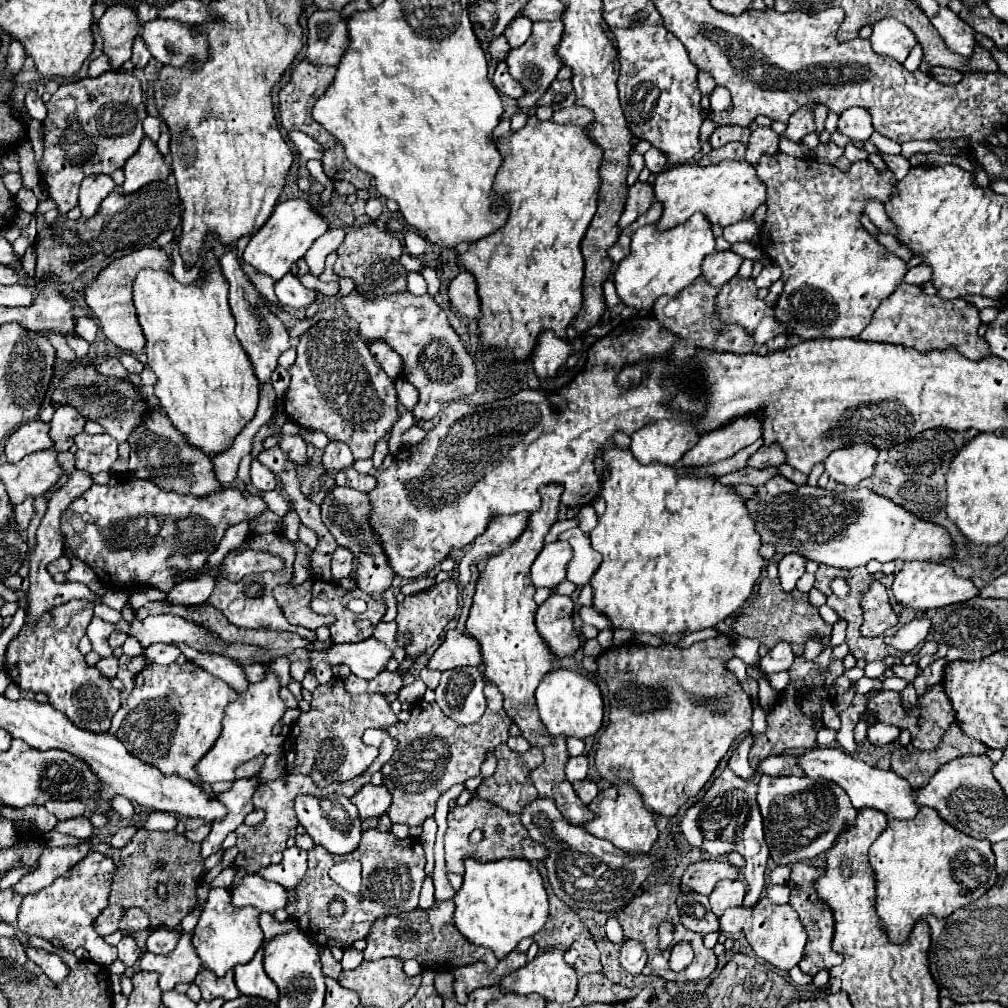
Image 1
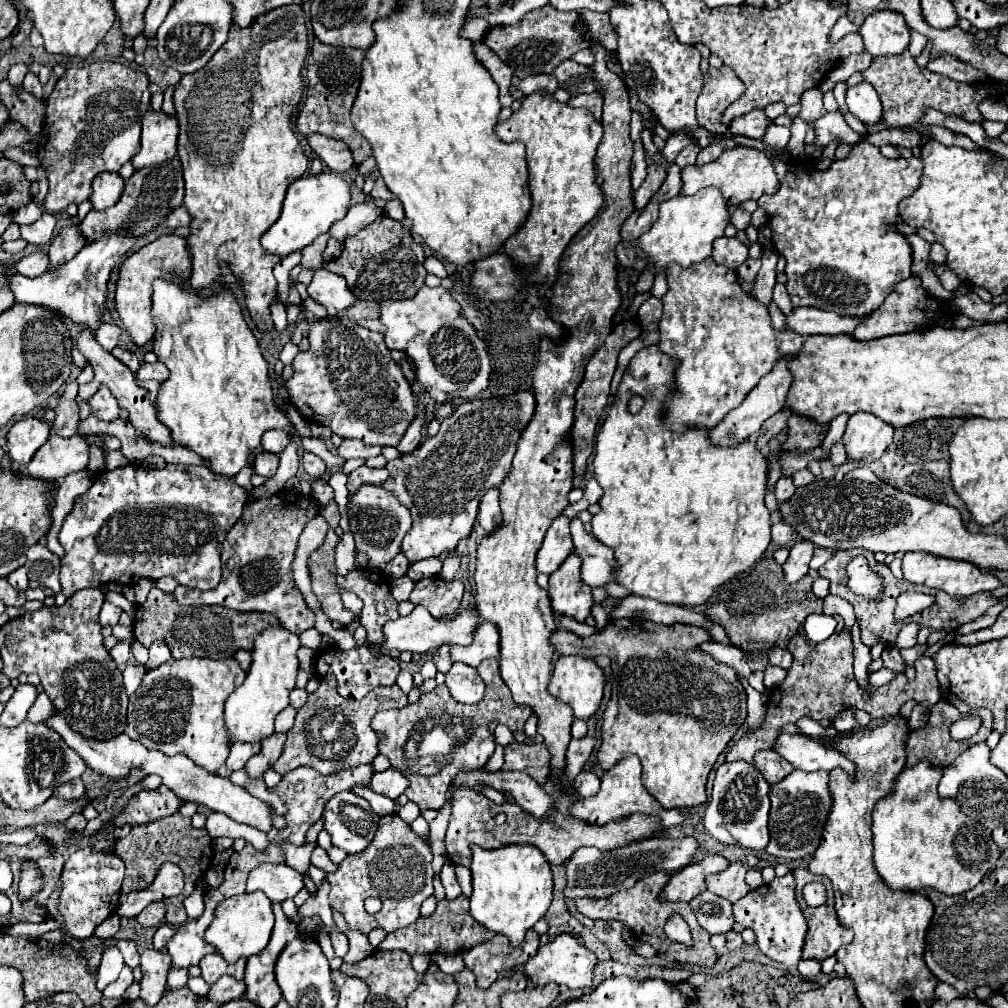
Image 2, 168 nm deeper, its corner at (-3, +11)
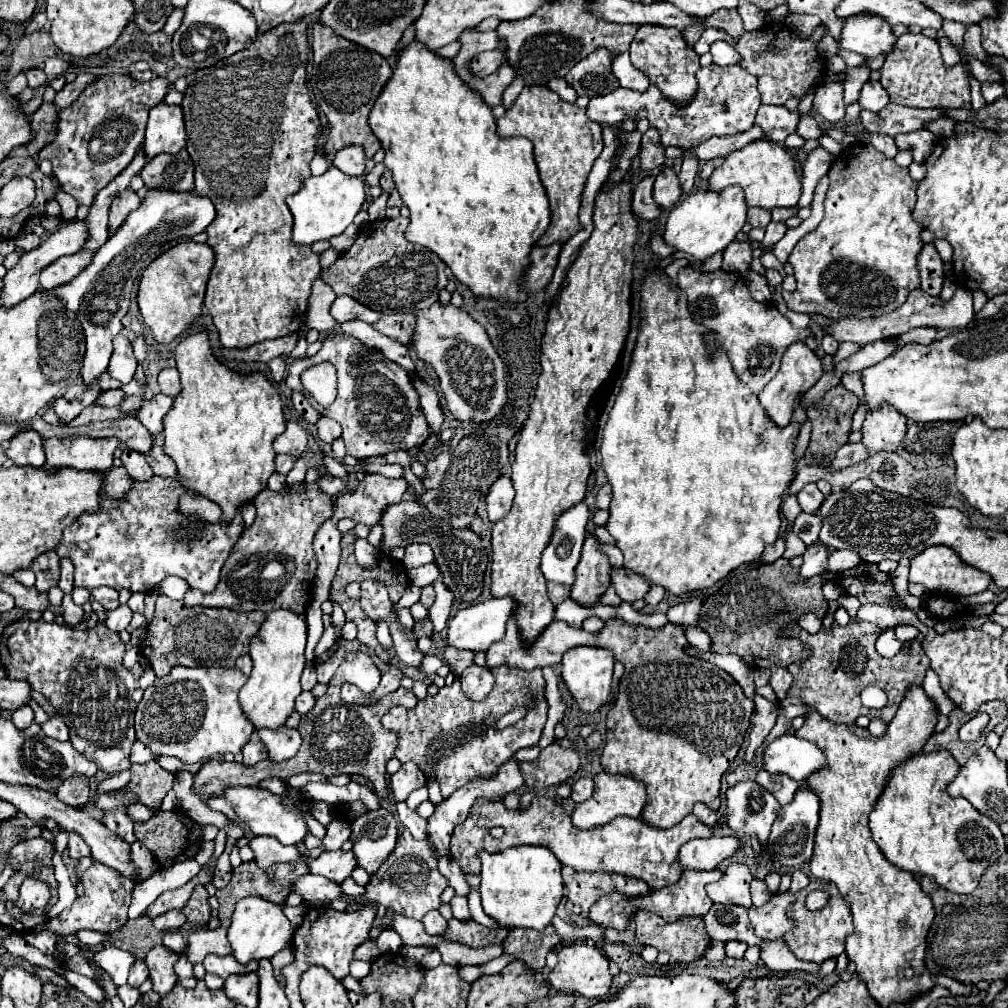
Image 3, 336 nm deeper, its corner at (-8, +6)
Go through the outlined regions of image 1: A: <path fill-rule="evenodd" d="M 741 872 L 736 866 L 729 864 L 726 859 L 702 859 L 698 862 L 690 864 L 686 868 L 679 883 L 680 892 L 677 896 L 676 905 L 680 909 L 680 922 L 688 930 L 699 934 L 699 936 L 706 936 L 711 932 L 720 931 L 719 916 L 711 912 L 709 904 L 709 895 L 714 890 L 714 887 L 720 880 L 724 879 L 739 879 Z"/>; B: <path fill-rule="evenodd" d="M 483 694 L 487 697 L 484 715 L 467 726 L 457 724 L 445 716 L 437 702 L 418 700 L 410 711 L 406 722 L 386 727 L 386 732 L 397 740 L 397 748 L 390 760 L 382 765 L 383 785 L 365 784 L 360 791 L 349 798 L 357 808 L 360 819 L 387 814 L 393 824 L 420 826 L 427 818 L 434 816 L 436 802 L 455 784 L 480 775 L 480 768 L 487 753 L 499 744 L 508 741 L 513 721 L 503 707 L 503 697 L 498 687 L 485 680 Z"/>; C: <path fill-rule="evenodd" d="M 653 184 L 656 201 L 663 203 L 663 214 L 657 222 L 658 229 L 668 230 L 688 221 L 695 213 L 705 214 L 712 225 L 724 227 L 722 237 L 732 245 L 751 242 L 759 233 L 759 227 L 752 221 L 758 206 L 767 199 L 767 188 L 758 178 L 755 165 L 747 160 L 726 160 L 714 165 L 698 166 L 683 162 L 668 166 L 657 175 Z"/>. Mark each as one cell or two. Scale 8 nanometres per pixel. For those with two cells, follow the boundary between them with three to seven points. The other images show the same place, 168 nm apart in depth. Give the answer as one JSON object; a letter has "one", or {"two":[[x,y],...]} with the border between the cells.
{"A":{"two":[[681,891],[694,891],[708,895]]},"B":{"two":[[383,785],[387,788],[392,798],[387,813]]},"C":{"two":[[751,219],[736,221],[724,227]]}}

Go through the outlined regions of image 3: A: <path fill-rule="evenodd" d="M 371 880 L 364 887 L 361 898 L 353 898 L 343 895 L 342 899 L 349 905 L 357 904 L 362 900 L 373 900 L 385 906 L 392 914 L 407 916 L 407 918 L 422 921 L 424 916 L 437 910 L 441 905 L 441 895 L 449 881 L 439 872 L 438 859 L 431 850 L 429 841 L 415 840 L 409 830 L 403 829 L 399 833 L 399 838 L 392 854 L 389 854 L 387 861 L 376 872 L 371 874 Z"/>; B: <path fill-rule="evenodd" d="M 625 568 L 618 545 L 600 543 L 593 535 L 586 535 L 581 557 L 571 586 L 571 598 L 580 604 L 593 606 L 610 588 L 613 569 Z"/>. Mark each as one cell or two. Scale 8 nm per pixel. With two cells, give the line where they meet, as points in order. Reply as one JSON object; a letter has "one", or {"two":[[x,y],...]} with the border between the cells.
{"A":"one","B":{"two":[[599,542],[598,548],[607,555],[608,561],[614,567]]}}

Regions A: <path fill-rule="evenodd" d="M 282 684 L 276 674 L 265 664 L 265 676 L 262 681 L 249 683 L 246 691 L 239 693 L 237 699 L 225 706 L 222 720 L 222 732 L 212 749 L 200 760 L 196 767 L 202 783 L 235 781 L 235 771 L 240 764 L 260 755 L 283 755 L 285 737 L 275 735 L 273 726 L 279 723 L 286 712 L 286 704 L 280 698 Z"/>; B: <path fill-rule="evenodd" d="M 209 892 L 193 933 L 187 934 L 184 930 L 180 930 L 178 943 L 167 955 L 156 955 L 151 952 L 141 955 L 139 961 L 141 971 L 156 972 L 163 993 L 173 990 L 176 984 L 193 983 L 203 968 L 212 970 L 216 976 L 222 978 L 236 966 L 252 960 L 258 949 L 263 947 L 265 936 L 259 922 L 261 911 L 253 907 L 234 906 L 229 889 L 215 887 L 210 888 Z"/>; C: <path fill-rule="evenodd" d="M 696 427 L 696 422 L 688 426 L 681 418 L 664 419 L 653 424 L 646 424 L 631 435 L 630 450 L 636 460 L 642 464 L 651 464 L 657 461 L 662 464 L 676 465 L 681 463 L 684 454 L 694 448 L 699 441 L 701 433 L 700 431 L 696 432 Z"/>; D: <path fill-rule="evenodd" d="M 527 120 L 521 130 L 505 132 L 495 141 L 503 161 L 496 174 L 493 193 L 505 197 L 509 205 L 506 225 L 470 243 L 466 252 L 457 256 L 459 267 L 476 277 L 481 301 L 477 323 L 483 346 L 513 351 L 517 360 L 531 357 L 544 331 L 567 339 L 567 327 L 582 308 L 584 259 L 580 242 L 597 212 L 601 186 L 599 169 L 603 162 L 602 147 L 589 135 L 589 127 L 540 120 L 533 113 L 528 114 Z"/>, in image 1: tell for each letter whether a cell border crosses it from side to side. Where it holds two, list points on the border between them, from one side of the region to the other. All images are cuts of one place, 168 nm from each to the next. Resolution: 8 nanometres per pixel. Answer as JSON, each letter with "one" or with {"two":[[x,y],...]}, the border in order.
{"A":"one","B":{"two":[[193,933],[191,935],[191,943],[202,960],[204,967]]},"C":"one","D":"one"}

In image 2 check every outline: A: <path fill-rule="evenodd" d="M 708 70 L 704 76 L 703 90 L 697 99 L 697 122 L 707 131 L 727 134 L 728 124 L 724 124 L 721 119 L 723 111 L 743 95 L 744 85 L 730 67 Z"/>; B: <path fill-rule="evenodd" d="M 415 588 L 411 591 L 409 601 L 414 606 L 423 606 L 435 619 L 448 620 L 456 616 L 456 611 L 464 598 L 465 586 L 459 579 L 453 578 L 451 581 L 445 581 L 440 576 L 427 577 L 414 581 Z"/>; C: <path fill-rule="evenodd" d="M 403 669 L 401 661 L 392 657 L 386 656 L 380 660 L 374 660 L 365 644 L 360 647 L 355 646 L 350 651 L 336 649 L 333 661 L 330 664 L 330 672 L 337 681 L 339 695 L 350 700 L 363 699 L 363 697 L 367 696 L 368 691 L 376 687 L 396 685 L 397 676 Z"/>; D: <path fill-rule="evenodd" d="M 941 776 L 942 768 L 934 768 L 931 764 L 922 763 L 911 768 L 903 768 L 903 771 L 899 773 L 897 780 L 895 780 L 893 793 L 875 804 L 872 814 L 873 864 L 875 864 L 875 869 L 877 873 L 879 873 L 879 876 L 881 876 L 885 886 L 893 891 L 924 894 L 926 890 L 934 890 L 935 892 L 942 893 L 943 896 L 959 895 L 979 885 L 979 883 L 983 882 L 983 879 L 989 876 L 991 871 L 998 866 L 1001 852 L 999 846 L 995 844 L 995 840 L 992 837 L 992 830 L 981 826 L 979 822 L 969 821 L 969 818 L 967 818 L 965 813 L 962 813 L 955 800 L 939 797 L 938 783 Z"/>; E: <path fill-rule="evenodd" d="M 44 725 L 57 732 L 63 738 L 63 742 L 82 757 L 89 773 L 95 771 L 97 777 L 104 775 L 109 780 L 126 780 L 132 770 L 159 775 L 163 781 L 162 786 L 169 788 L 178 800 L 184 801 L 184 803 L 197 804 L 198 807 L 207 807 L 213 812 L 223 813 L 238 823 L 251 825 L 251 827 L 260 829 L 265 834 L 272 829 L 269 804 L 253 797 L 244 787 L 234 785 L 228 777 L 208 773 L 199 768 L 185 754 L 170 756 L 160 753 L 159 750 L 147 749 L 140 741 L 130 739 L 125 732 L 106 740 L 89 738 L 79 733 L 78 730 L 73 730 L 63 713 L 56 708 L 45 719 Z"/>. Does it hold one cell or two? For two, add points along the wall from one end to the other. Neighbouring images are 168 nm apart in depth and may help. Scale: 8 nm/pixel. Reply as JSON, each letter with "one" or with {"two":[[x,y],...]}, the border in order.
{"A":"one","B":"one","C":"one","D":"one","E":"one"}

